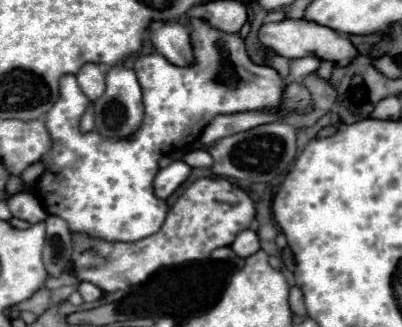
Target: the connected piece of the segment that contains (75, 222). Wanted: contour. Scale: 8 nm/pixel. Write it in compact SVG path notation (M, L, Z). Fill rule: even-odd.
M190 18L186 26L190 30L194 64L174 66L156 52L138 56L134 72L144 92L144 120L138 126L138 130L128 138L106 138L94 130L80 132L80 118L88 108L90 100L76 84L74 74L68 74L60 80L60 98L44 116L44 124L52 138L52 146L40 158L44 162L44 172L36 180L36 194L42 200L46 212L64 218L72 232L88 232L88 236L94 238L120 242L134 242L156 234L156 230L160 230L168 214L168 204L156 198L154 194L154 176L160 170L158 160L164 154L184 150L188 148L188 144L194 144L200 138L202 130L208 126L208 122L218 114L276 110L276 106L280 106L280 98L284 98L284 86L288 86L288 80L284 80L270 66L254 64L246 52L246 44L240 38L240 34L216 30L200 18Z

